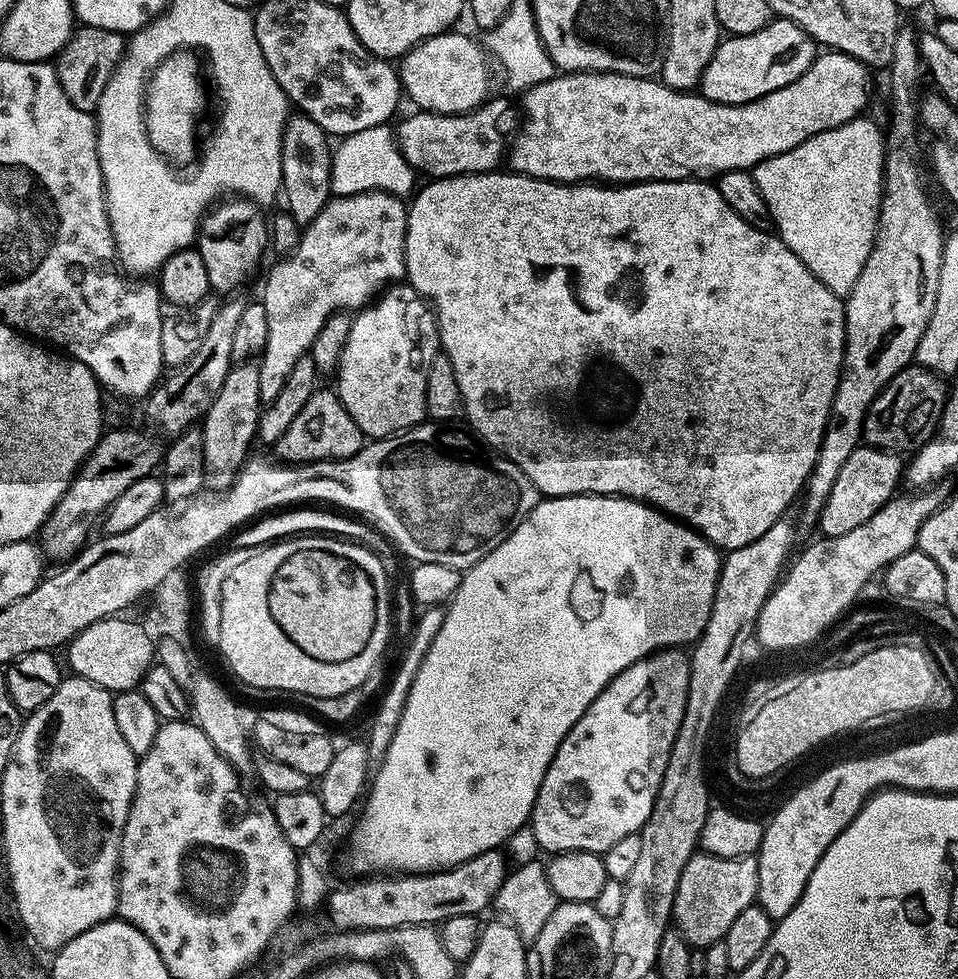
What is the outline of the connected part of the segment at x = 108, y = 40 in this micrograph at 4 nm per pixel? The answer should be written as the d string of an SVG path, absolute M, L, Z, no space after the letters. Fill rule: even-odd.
M87 26L77 27L68 39L68 45L54 60L56 76L60 80L62 90L66 90L66 98L70 98L70 102L78 106L78 110L95 113L102 98L102 90L106 90L106 82L110 82L110 74L114 74L125 51L125 33Z

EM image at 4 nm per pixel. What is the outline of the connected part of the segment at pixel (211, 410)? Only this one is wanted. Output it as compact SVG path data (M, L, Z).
M240 362L226 374L218 398L208 407L202 417L202 450L204 451L204 474L206 484L212 490L224 490L235 479L241 466L248 460L248 447L258 436L262 401L258 394L259 363Z

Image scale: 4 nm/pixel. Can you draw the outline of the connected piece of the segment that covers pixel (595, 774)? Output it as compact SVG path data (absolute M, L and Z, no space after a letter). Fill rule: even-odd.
M680 650L653 652L652 655L644 656L638 662L631 664L626 670L622 670L622 674L615 676L602 690L602 694L598 694L598 698L594 698L594 702L590 702L590 706L584 711L582 718L578 718L576 725L566 734L566 738L558 746L558 750L542 778L542 786L538 790L536 801L532 807L530 829L532 828L532 836L536 839L538 847L545 848L548 854L568 851L590 851L603 854L626 835L639 833L640 829L644 827L645 822L648 821L650 814L654 810L654 802L664 777L668 755L674 746L674 738L680 729L682 714L686 710L686 698L688 697L688 687L690 686L690 670L688 669L689 657L685 653L683 656L682 653L683 651Z

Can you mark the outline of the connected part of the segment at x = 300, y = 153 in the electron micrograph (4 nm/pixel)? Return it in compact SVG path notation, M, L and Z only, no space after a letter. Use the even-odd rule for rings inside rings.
M303 114L289 115L281 136L282 196L288 199L286 212L298 225L306 226L329 202L332 191L332 154L329 133Z

